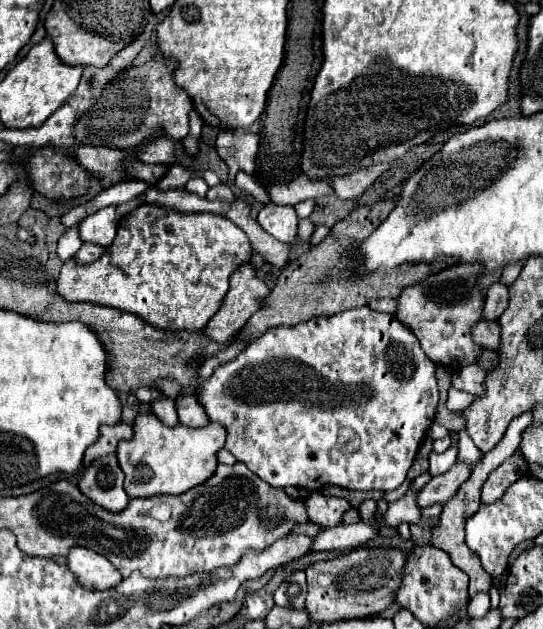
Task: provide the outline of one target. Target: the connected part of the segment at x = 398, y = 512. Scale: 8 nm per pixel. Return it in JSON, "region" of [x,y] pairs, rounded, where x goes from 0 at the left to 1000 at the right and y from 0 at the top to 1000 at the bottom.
{"region":[[[761,769],[753,773],[753,779],[727,798],[716,801],[713,814],[702,820],[702,830],[709,836],[731,836],[735,830],[750,827],[750,830],[768,830],[775,824],[772,817],[772,804],[768,804],[768,779],[761,776]]]}

